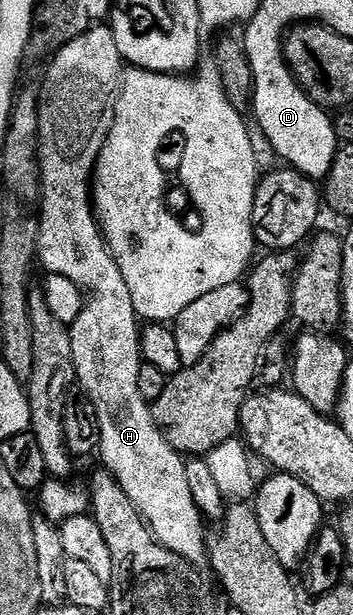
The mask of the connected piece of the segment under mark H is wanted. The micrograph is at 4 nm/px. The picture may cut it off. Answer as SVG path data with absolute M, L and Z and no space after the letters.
M100 24L90 30L86 30L83 34L77 35L72 42L66 42L64 46L58 47L58 49L54 51L53 57L55 57L55 59L52 60L47 71L43 74L43 86L40 85L38 87L39 144L37 149L39 152L39 181L43 184L43 195L39 201L39 253L37 255L37 262L40 267L44 266L44 271L46 271L47 274L65 276L65 280L73 280L73 284L77 284L77 288L83 291L85 295L83 311L80 312L77 316L77 320L69 329L71 332L71 343L73 344L73 364L75 365L75 377L77 379L78 389L86 394L97 412L97 420L99 421L99 448L97 454L98 457L103 457L102 465L117 480L117 484L123 489L125 496L129 496L129 500L133 500L137 512L143 517L144 522L150 526L152 536L165 548L169 548L177 556L184 558L186 562L199 564L199 561L201 561L202 558L204 561L209 554L209 546L205 541L205 538L203 542L203 526L205 527L205 519L203 515L200 514L197 504L193 500L193 492L189 492L189 480L185 476L187 462L185 461L184 455L178 454L177 451L167 443L165 436L159 430L159 425L153 420L151 406L143 399L141 392L139 391L137 385L137 372L141 365L141 319L133 308L133 296L129 296L129 284L125 284L125 276L121 276L121 268L117 264L117 260L113 260L111 250L103 238L103 229L99 227L99 219L95 217L95 207L93 205L93 186L91 181L101 148L107 143L107 137L113 128L115 109L117 108L117 100L119 99L119 87L123 85L123 75L125 73L123 51L117 48L114 29Z

